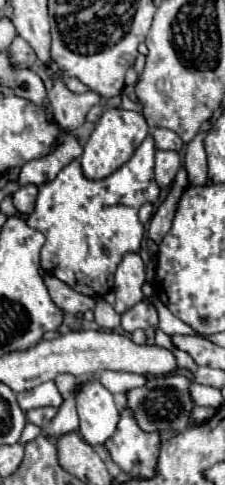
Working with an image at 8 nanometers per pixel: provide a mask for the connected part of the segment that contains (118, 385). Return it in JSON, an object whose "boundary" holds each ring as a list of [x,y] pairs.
{"boundary":[[[103,371],[99,375],[99,381],[111,391],[111,393],[125,393],[135,387],[147,385],[147,377],[135,375],[135,373],[119,373],[119,371]]]}

